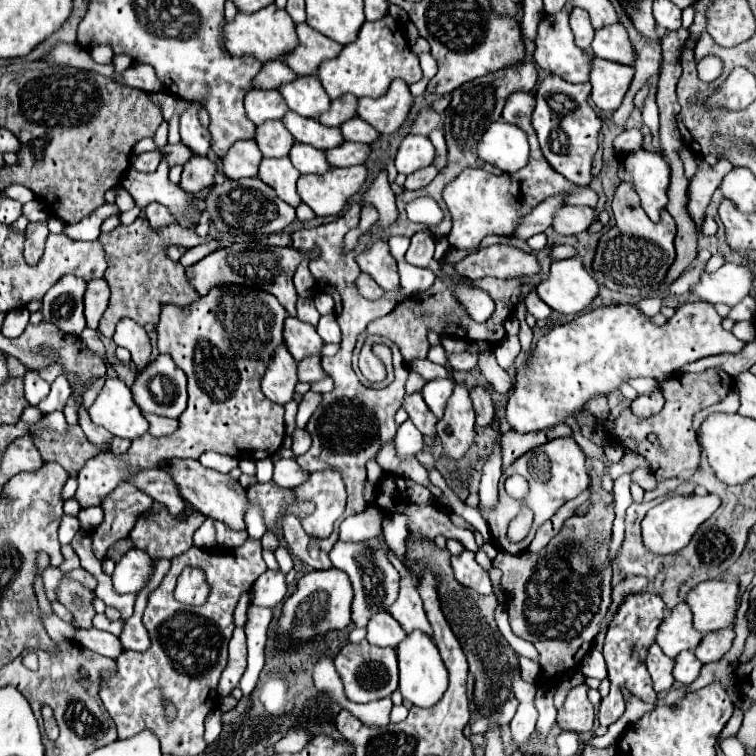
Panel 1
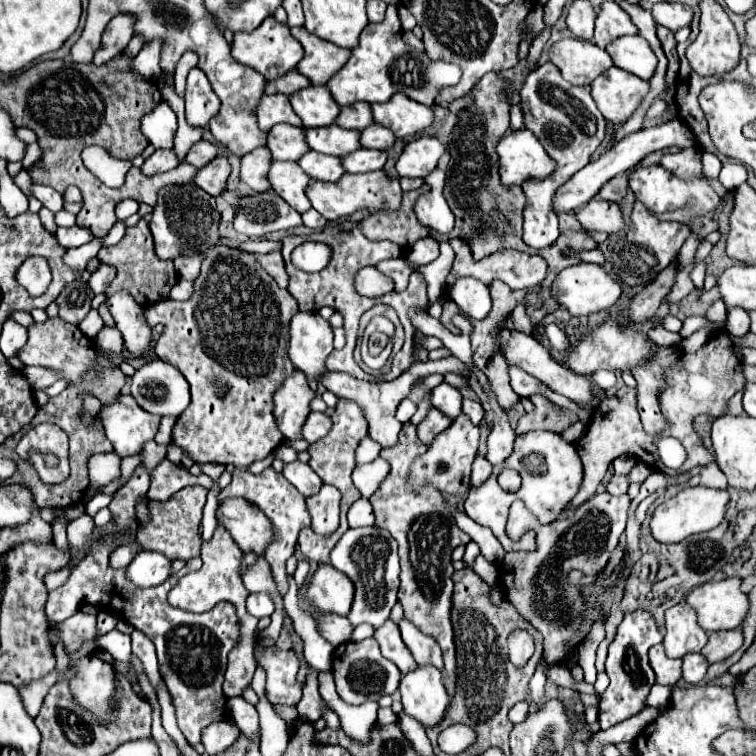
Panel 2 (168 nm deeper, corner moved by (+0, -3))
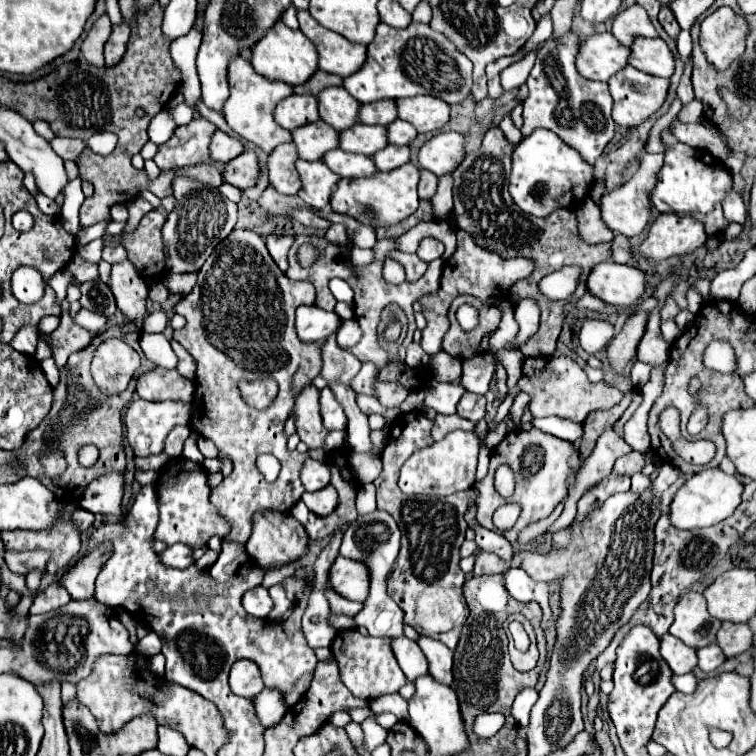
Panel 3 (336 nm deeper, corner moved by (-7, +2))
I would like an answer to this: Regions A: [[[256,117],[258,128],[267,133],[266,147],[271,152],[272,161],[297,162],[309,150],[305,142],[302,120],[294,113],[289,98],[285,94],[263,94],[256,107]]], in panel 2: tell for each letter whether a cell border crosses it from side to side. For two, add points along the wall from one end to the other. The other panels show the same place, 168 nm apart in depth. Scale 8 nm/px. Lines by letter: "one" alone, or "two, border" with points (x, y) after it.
A: two, border (302, 127), (281, 122), (276, 123), (266, 132)

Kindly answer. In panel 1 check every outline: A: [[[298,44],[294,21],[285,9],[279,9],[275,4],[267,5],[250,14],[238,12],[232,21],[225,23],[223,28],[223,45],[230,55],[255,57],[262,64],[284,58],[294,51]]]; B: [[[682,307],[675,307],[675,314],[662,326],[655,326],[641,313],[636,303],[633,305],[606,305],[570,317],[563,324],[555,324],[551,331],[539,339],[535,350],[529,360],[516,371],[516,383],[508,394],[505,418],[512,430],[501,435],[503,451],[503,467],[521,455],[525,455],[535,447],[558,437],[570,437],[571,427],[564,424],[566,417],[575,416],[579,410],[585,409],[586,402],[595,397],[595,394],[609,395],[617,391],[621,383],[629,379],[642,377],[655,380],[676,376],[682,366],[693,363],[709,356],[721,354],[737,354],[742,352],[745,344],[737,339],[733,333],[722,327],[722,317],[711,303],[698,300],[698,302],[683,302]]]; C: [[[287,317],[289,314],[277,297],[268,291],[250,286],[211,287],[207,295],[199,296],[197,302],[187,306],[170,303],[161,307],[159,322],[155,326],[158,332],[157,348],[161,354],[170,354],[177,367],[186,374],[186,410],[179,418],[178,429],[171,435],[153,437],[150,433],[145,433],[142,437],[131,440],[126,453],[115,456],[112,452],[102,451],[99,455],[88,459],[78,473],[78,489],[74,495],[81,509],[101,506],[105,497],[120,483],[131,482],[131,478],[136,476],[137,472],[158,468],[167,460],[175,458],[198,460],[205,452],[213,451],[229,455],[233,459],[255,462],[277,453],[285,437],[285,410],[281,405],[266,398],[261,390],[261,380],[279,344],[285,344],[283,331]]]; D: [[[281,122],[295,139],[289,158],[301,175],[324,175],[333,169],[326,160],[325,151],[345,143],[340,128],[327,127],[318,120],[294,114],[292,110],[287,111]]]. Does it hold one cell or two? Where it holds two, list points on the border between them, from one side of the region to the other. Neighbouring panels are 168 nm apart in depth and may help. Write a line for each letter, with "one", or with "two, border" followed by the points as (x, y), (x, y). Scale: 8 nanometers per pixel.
A: one
B: two, border (563, 424), (557, 423), (545, 429), (532, 430), (525, 433), (512, 430)
C: one
D: two, border (295, 142), (310, 144), (324, 152)

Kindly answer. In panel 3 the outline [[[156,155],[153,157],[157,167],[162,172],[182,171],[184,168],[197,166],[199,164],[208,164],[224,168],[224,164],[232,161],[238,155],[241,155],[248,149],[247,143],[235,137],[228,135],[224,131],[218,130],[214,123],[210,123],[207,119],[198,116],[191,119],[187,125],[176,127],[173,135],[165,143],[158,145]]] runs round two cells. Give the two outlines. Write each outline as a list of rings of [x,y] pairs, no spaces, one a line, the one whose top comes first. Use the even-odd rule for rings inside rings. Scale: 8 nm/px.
[[[198,116],[187,125],[176,127],[173,135],[165,143],[158,145],[153,157],[162,172],[182,171],[184,168],[208,164],[224,168],[222,162],[214,161],[210,154],[210,143],[218,127]]]
[[[221,130],[213,135],[210,143],[210,154],[212,154],[213,160],[222,162],[222,164],[232,161],[246,149],[248,149],[247,143],[235,135],[230,136]]]

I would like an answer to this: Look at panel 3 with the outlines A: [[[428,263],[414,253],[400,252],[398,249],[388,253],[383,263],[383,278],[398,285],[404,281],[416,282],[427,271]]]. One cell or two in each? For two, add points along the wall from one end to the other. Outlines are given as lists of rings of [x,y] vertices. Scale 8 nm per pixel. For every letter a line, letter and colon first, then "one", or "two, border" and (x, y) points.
A: two, border (388, 258), (394, 258), (400, 264), (406, 280)

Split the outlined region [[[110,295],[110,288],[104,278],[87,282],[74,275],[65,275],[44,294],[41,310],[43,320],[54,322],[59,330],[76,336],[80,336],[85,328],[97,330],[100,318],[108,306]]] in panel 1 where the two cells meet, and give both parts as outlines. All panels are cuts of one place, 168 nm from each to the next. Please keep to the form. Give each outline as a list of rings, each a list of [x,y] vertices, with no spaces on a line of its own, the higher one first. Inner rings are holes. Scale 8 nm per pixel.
[[[65,275],[43,297],[43,320],[54,322],[66,334],[80,336],[87,328],[84,316],[84,294],[87,281]]]
[[[104,278],[92,279],[87,282],[87,291],[83,300],[87,328],[98,329],[100,318],[106,311],[110,295],[110,288]]]

